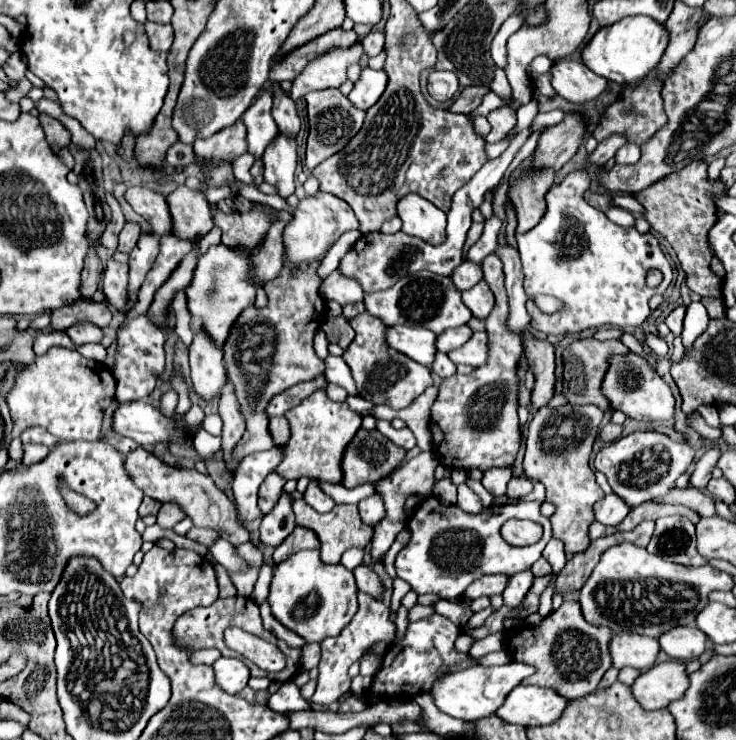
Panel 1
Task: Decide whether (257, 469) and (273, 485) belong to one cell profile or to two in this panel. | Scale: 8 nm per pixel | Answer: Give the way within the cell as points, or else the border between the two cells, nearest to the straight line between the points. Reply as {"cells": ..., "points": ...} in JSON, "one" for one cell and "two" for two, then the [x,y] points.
{"cells":"two","points":[[264,514],[258,506],[259,489],[267,475],[275,472]]}

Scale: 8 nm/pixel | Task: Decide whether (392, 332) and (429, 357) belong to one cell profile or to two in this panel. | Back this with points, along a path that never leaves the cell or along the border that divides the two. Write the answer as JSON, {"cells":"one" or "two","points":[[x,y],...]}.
{"cells":"one","points":[[394,342]]}

